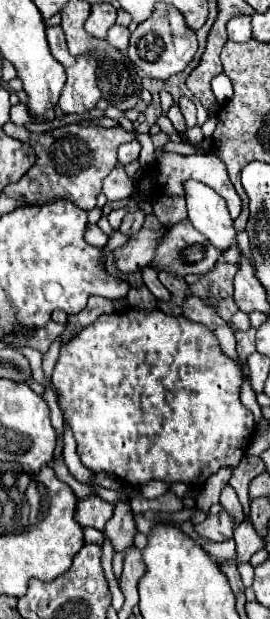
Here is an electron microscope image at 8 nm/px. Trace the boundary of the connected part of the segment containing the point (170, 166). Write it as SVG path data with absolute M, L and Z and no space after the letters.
M160 149L155 151L156 164L154 166L155 175L157 177L157 186L161 188L163 194L169 196L183 196L183 182L185 180L199 180L207 186L211 186L217 194L221 194L227 200L227 208L231 212L231 218L235 220L241 212L241 198L237 196L229 176L227 176L227 168L221 161L221 158L215 153L207 154L191 154L191 156L181 156L174 152L162 153Z

